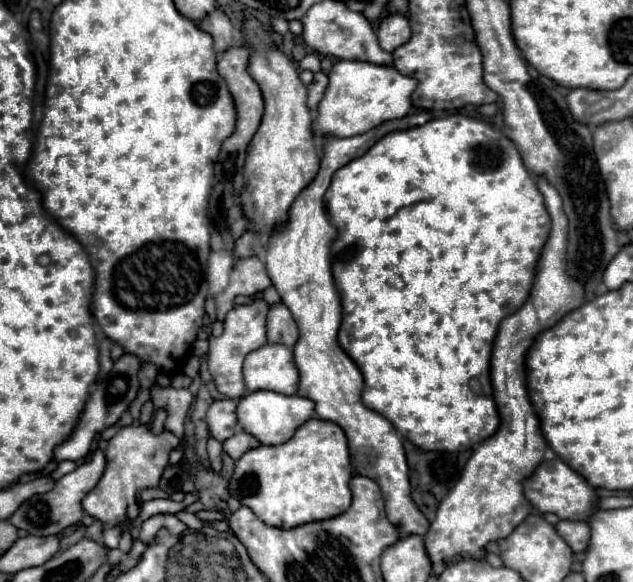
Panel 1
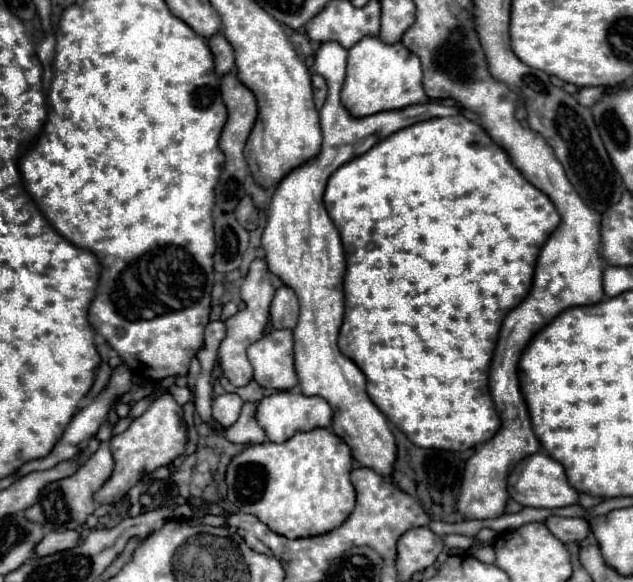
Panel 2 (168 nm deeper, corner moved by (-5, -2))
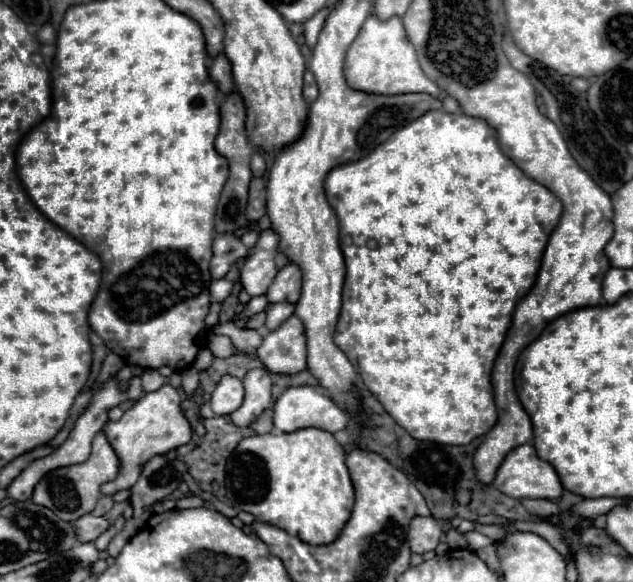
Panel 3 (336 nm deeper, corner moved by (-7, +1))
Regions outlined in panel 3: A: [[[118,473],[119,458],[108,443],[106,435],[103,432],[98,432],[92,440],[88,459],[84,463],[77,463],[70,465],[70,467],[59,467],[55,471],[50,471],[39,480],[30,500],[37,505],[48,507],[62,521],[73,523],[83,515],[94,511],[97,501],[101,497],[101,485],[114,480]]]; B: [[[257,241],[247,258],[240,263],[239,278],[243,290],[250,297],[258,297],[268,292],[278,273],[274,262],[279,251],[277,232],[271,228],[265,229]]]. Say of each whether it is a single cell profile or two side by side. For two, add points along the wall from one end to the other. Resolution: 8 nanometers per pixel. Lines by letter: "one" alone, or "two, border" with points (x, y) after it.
A: one
B: one

